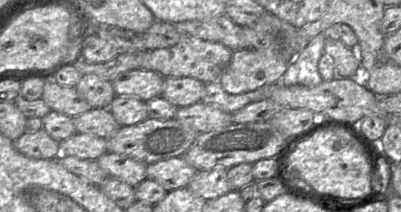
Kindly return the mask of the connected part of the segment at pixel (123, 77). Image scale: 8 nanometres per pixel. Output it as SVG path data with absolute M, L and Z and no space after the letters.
M131 70L120 74L111 83L117 96L133 96L146 102L162 96L164 79L152 70Z

